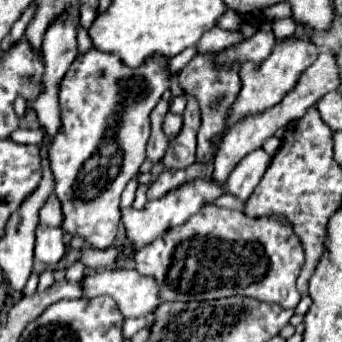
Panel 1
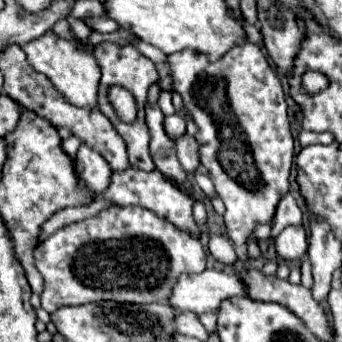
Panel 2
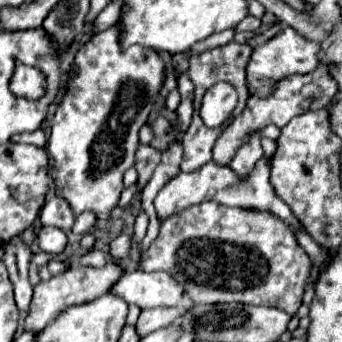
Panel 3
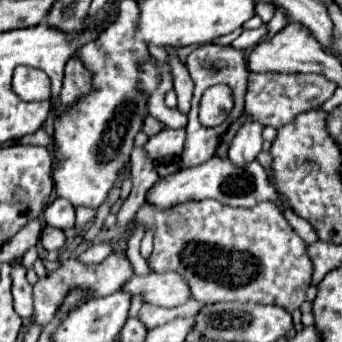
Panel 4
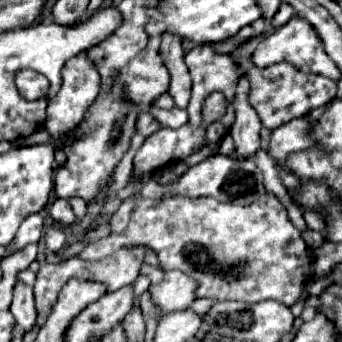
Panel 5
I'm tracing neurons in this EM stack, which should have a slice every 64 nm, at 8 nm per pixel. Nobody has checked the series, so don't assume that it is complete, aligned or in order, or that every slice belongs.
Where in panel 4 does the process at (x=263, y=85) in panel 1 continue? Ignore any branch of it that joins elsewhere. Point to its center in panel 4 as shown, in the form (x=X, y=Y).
(x=295, y=50)

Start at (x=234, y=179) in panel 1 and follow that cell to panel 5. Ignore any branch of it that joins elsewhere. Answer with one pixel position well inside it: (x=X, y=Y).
(x=246, y=133)

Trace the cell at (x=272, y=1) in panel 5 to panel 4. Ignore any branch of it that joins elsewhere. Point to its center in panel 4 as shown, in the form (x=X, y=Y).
(x=266, y=11)

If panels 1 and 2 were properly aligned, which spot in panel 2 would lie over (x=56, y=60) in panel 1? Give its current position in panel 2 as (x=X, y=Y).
(x=285, y=60)

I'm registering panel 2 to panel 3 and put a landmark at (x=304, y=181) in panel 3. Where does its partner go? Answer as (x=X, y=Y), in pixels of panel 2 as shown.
(x=37, y=181)

